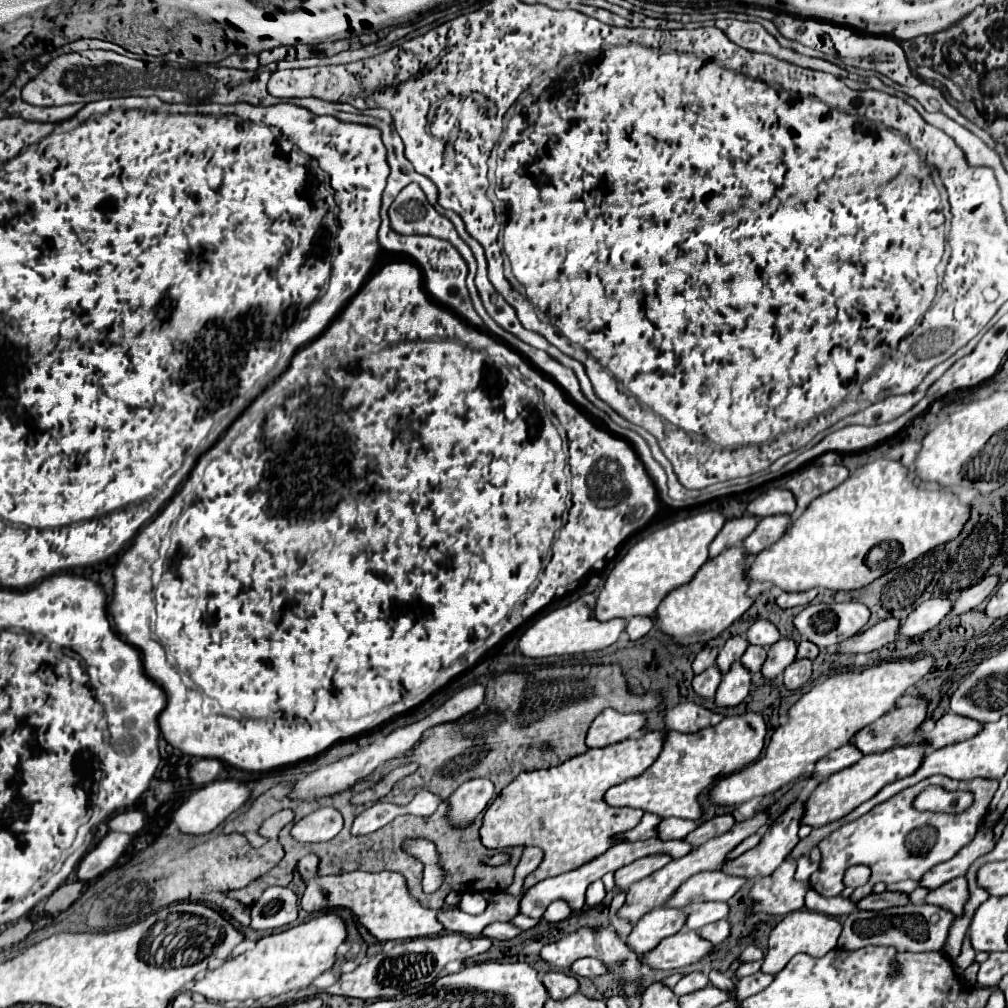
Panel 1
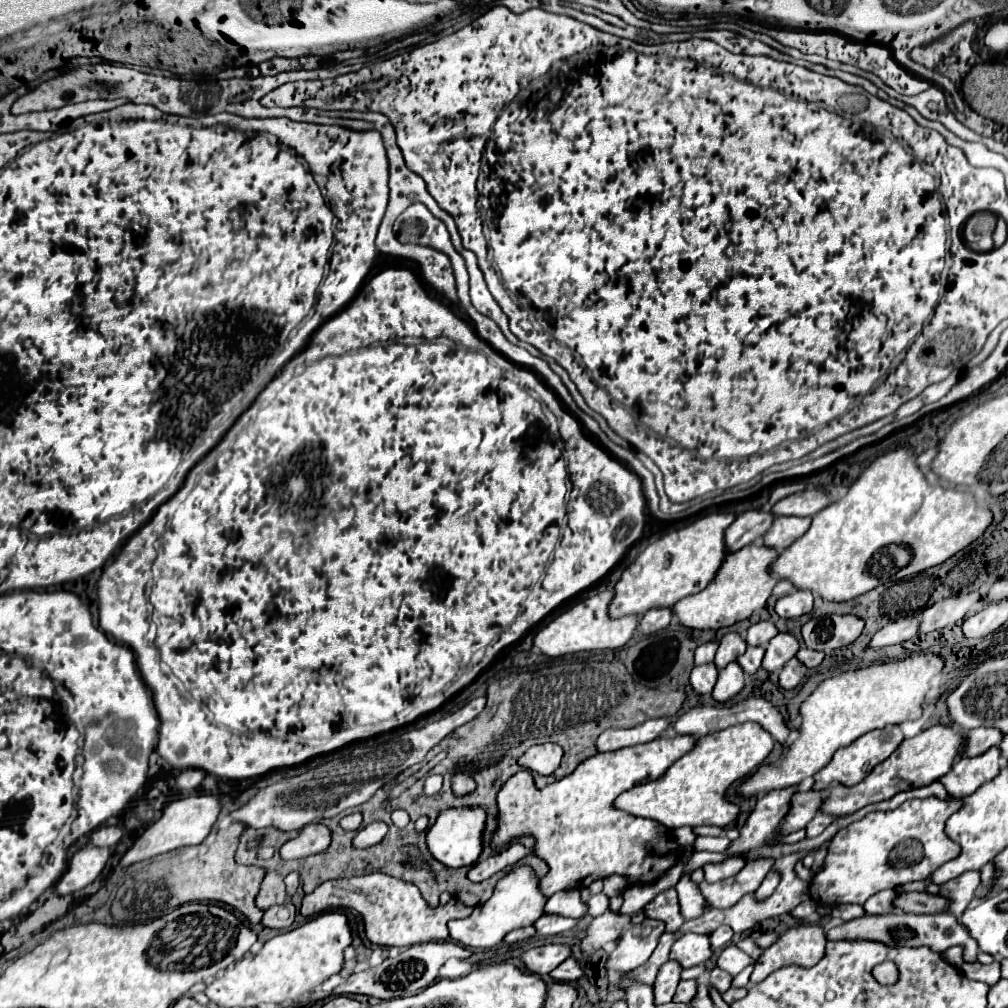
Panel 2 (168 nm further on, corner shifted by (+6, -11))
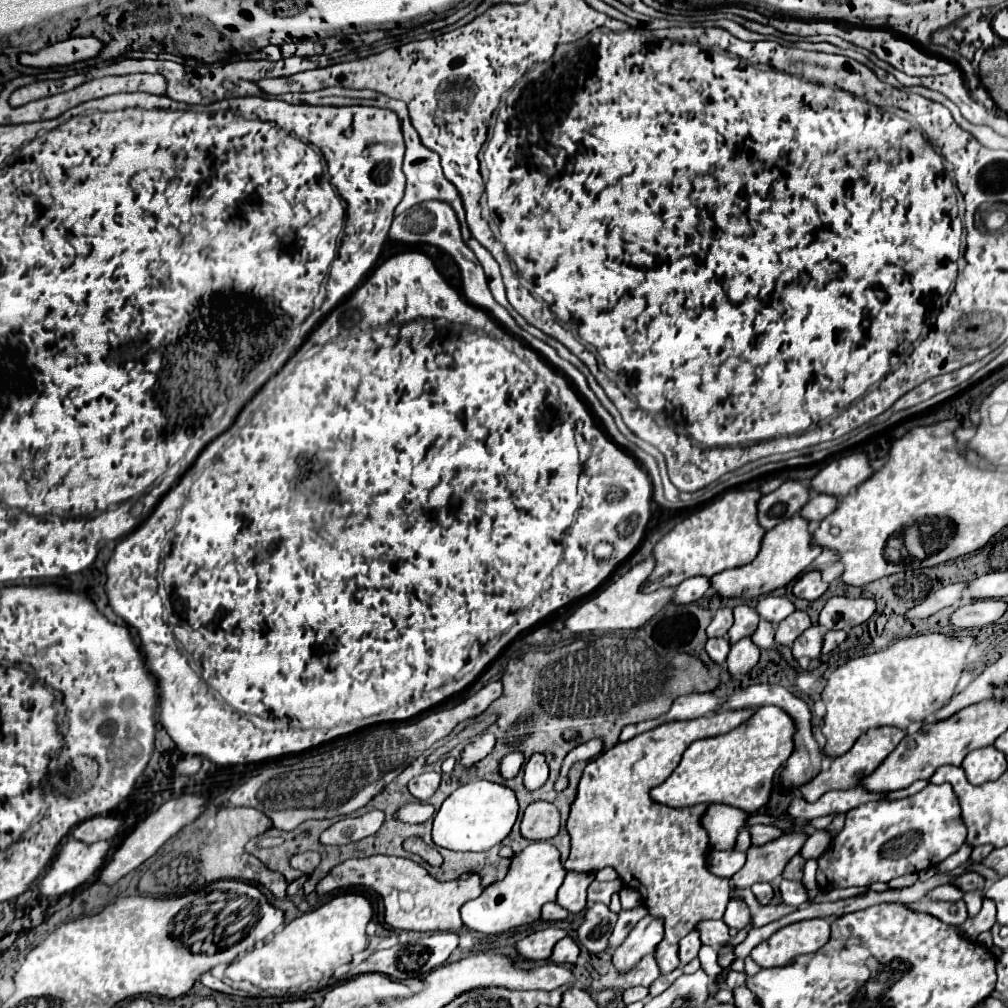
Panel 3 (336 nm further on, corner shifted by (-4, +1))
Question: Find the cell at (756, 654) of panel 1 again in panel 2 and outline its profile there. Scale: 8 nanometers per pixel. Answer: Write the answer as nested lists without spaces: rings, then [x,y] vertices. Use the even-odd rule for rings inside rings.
[[[748,647],[744,655],[740,655],[738,663],[742,665],[742,669],[746,673],[756,673],[760,669],[760,663],[762,663],[762,657],[764,657],[764,647]]]

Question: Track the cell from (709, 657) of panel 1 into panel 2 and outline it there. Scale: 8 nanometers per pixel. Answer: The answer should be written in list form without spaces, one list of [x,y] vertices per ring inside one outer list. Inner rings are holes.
[[[718,641],[700,643],[698,649],[696,649],[696,665],[712,663],[714,661],[714,655],[716,655],[716,649],[718,649]]]

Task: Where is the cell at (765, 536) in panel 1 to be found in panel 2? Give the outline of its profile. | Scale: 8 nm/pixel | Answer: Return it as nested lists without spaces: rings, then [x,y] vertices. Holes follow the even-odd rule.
[[[780,515],[774,519],[772,529],[764,535],[764,545],[776,547],[780,553],[790,547],[800,535],[808,531],[812,517],[794,517],[794,515]]]

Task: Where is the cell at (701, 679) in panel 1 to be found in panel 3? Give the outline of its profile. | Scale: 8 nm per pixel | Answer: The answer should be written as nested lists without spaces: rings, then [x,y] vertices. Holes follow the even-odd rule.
[[[720,637],[720,639],[708,639],[708,643],[706,643],[706,653],[710,655],[710,659],[716,665],[722,665],[726,661],[728,651],[730,651],[730,643],[724,637]]]

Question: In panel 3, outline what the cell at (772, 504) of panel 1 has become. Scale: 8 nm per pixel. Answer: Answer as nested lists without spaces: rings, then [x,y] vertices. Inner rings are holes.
[[[850,453],[830,461],[812,481],[810,489],[814,493],[826,493],[834,497],[844,497],[852,489],[856,489],[862,481],[872,475],[872,467],[868,465],[868,457],[864,453]]]

